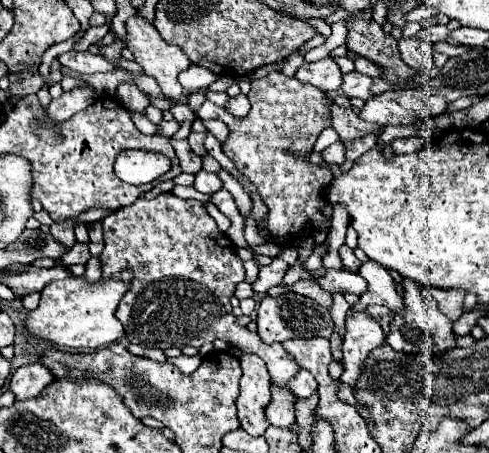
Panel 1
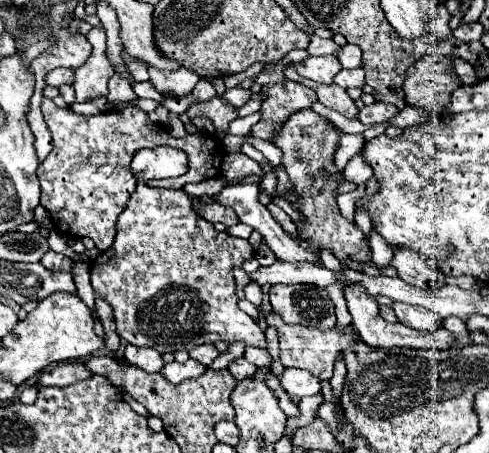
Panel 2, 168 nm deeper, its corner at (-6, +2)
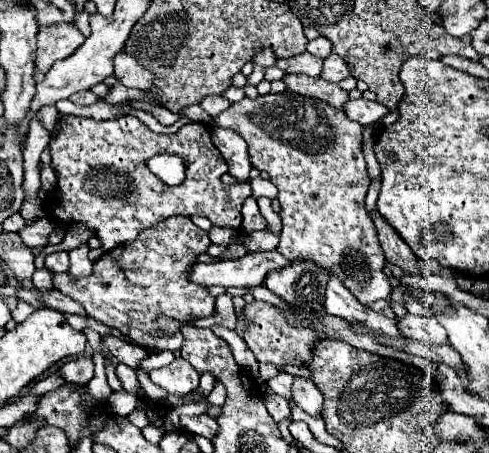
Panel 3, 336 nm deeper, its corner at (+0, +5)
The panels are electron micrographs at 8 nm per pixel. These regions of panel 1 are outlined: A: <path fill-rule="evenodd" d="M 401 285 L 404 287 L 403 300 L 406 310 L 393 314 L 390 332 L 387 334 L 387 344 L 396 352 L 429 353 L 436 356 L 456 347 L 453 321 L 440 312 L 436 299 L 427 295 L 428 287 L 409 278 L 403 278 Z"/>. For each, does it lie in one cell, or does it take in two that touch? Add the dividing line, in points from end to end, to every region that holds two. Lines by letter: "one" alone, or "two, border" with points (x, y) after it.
A: one

